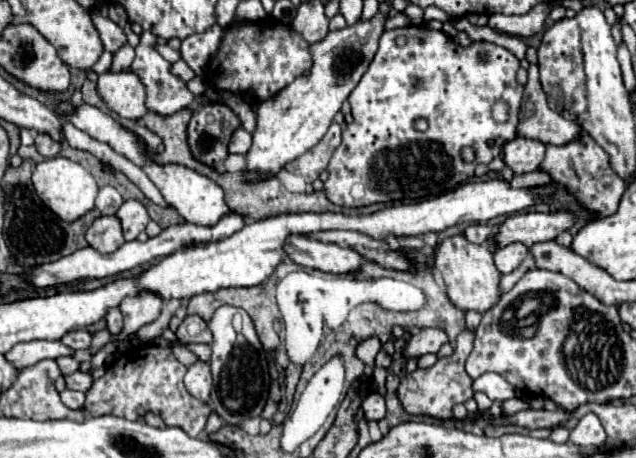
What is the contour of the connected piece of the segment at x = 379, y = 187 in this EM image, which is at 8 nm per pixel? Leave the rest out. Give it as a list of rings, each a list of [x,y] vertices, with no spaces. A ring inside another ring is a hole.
[[[414,24],[384,32],[368,72],[348,98],[354,120],[342,132],[342,144],[336,148],[330,160],[330,176],[324,182],[326,198],[338,206],[362,208],[376,202],[404,202],[438,196],[472,178],[476,164],[488,164],[492,158],[500,156],[506,142],[518,136],[518,114],[524,94],[524,86],[516,82],[518,68],[520,62],[512,52],[490,42],[472,42],[470,46],[460,46],[444,32]],[[398,34],[406,36],[406,46],[396,46],[394,38]],[[484,52],[488,56],[486,62],[480,60],[480,54]],[[494,100],[508,102],[510,120],[506,124],[496,124],[492,120],[490,108]],[[416,118],[426,118],[430,128],[426,132],[416,132],[412,128]],[[488,140],[494,140],[496,146],[486,146]],[[464,146],[472,146],[476,150],[476,160],[472,164],[460,160],[460,148]]]

